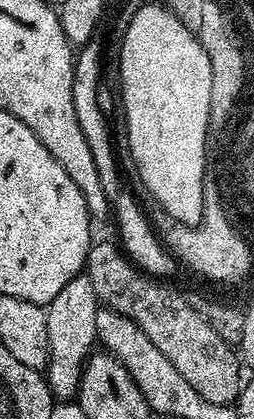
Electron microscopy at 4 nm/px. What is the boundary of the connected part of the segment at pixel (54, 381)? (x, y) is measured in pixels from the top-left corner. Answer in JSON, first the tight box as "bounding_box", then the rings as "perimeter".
{"bounding_box":[44,273,99,401],"perimeter":[[[80,273],[52,297],[50,303],[45,304],[46,316],[48,317],[48,361],[44,368],[46,384],[50,386],[50,394],[58,401],[70,401],[78,394],[78,386],[82,380],[82,367],[90,358],[96,347],[98,334],[96,333],[96,313],[99,309],[99,301],[92,289],[92,281],[85,273]]]}

